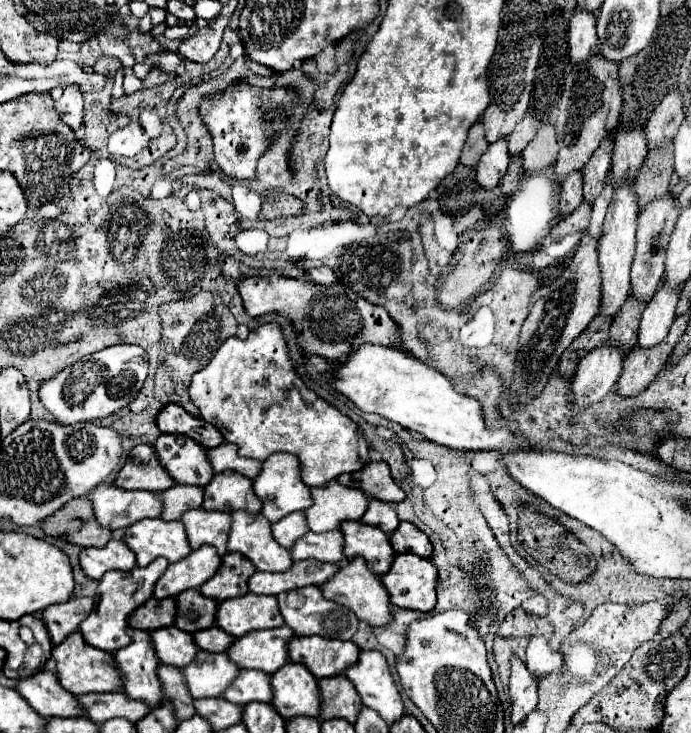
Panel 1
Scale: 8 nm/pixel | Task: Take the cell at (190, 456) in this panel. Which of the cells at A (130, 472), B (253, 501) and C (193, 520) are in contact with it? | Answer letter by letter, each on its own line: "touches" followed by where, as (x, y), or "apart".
A: touches (163, 466)
B: touches (210, 481)
C: apart

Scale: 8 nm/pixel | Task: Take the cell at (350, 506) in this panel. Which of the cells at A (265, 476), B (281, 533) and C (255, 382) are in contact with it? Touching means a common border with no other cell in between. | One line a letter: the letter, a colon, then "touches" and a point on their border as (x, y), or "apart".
A: touches (312, 500)
B: touches (307, 521)
C: touches (324, 486)

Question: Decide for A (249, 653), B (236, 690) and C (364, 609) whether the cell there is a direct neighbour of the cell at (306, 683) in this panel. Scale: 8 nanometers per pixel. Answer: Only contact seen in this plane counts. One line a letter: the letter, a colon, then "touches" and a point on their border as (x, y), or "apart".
A: touches (280, 667)
B: touches (271, 688)
C: apart

